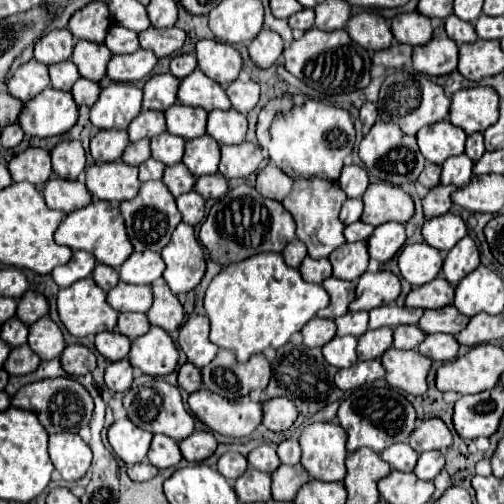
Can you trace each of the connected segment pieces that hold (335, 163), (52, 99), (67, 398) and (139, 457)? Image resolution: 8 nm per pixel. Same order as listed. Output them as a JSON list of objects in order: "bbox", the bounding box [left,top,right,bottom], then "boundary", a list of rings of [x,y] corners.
[{"bbox":[258,96,354,180],"boundary":[[[280,96],[270,100],[258,116],[258,142],[268,150],[270,160],[284,172],[292,170],[296,176],[322,176],[338,180],[344,158],[354,148],[354,124],[344,108],[330,106],[318,100],[302,100],[302,96]]]},{"bbox":[18,88,78,138],"boundary":[[[46,88],[24,104],[18,122],[22,130],[36,138],[50,138],[68,132],[78,118],[78,106],[70,92]]]},{"bbox":[12,378,94,434],"boundary":[[[46,378],[46,380],[38,380],[38,382],[32,382],[32,384],[26,384],[12,398],[12,406],[28,408],[28,410],[36,412],[38,420],[42,422],[42,426],[46,428],[48,434],[78,432],[80,428],[90,424],[92,410],[94,410],[92,396],[74,378]]]},{"bbox":[108,418,152,466],"boundary":[[[122,418],[122,420],[116,420],[108,428],[108,442],[114,448],[114,452],[128,466],[132,466],[146,458],[150,442],[152,442],[152,434],[134,426],[130,418]]]}]

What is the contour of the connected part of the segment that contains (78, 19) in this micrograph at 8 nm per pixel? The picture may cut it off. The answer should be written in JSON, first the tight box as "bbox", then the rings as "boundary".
{"bbox":[68,2,110,42],"boundary":[[[90,2],[78,12],[72,14],[68,30],[76,40],[90,40],[90,42],[104,42],[106,32],[110,28],[110,12],[106,2]]]}

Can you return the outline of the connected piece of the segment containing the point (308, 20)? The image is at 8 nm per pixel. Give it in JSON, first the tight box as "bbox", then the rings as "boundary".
{"bbox":[288,8,314,30],"boundary":[[[304,8],[304,10],[296,12],[294,16],[290,16],[290,18],[288,18],[288,24],[290,24],[290,28],[310,30],[310,28],[314,26],[314,10],[308,10],[308,8]]]}

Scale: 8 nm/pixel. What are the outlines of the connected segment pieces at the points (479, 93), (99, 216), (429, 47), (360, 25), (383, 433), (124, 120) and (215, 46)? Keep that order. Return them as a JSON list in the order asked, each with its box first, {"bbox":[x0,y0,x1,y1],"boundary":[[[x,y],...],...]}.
[{"bbox":[450,86,500,134],"boundary":[[[476,86],[470,90],[458,90],[452,96],[450,122],[462,128],[466,134],[484,132],[498,120],[500,96],[494,88]]]},{"bbox":[54,200,134,268],"boundary":[[[104,200],[92,202],[86,208],[70,212],[64,218],[64,222],[58,226],[54,238],[56,238],[58,244],[64,244],[72,250],[86,250],[86,252],[94,254],[94,258],[100,264],[106,264],[106,266],[112,266],[112,268],[120,268],[122,262],[126,262],[128,256],[134,252],[134,248],[128,240],[124,218],[122,218],[118,204],[104,202]]]},{"bbox":[412,38,458,76],"boundary":[[[432,38],[430,42],[414,48],[412,66],[428,76],[450,74],[458,68],[458,44],[450,38]]]},{"bbox":[346,12,394,50],"boundary":[[[360,12],[352,16],[346,24],[346,30],[350,32],[350,38],[366,50],[388,48],[394,38],[390,32],[390,24],[374,12]]]},{"bbox":[338,386,416,452],"boundary":[[[362,386],[354,390],[338,408],[340,426],[346,430],[348,452],[355,452],[362,446],[372,448],[374,452],[382,452],[384,448],[406,442],[414,432],[416,412],[414,406],[394,388],[378,388],[378,386]]]},{"bbox":[90,82,142,130],"boundary":[[[112,82],[100,92],[100,98],[90,108],[90,122],[96,128],[126,130],[142,110],[142,90],[134,84]]]},{"bbox":[196,40,242,86],"boundary":[[[198,40],[196,58],[198,58],[198,68],[208,78],[220,82],[222,86],[234,82],[242,68],[240,52],[234,46],[218,40]]]}]

